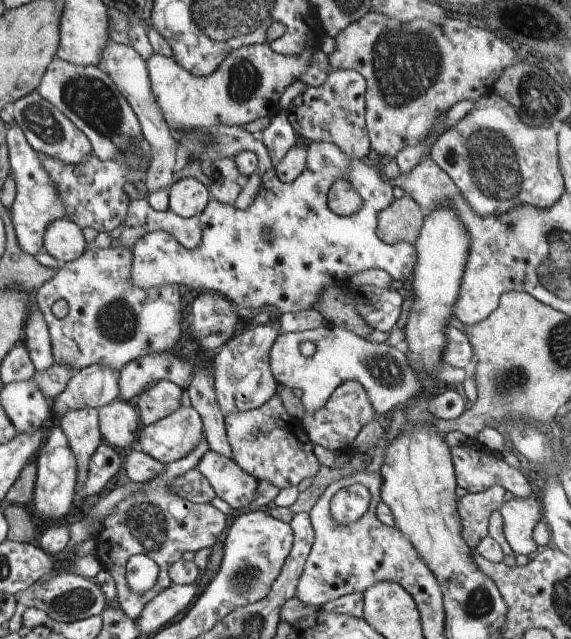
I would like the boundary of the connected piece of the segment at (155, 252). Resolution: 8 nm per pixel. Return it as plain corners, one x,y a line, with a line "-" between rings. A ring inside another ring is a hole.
280,110
271,118
271,124
263,131
264,147
268,150
271,164
264,166
261,188
254,204
247,210
236,209
233,205
211,199
209,205
201,213
203,222
202,241
193,250
187,250
172,234
167,231
151,231
145,234
132,246
134,262
132,281
143,288
158,287
166,284
184,284
189,288
219,293
229,299
236,307
244,306
251,310
259,310
263,306
279,308
283,313
313,308
319,292
325,287
345,284
349,275
365,269
381,269
387,271
393,279
405,281
410,279
417,262
416,248
405,241
390,245
384,243
376,230
378,214
393,201
393,185
384,179
378,167
352,159
337,146
319,140
309,144
307,166
302,173
290,183
283,183
276,174
274,164
286,156
286,152
300,139
295,132
289,116
-
338,179
349,179
354,189
363,198
363,206
357,213
348,217
340,217
328,207
328,192

